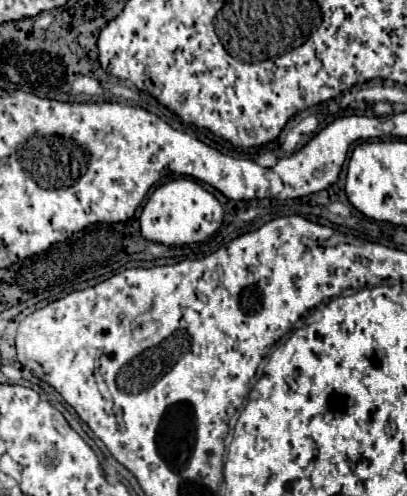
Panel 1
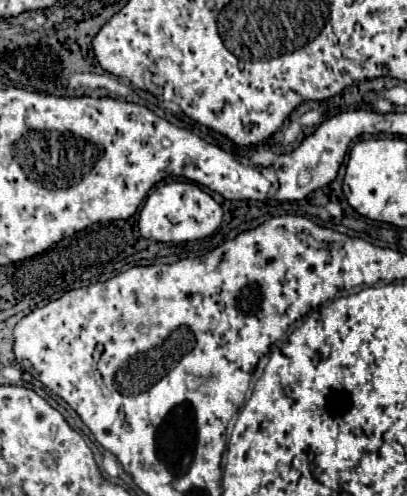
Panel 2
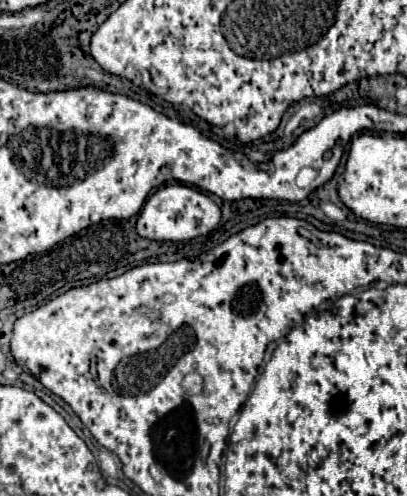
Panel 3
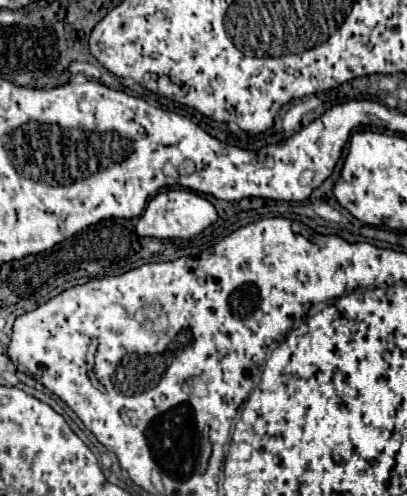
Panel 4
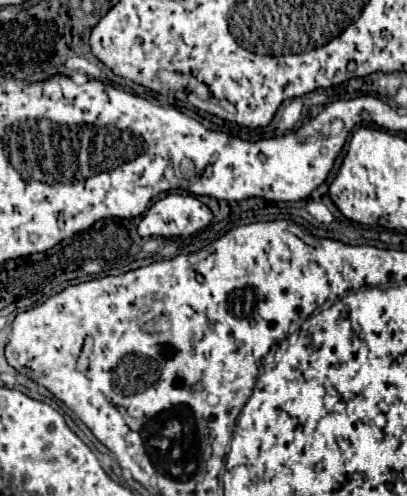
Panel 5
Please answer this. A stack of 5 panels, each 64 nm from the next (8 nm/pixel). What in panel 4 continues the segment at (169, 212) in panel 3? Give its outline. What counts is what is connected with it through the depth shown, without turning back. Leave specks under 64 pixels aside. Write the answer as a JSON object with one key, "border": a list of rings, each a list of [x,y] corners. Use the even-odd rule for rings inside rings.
{"border":[[[164,190],[156,198],[150,200],[146,212],[140,216],[136,224],[138,236],[150,236],[150,238],[160,238],[160,240],[170,240],[170,238],[192,238],[206,230],[212,222],[216,222],[218,214],[214,206],[200,194],[190,192],[190,190]]]}

